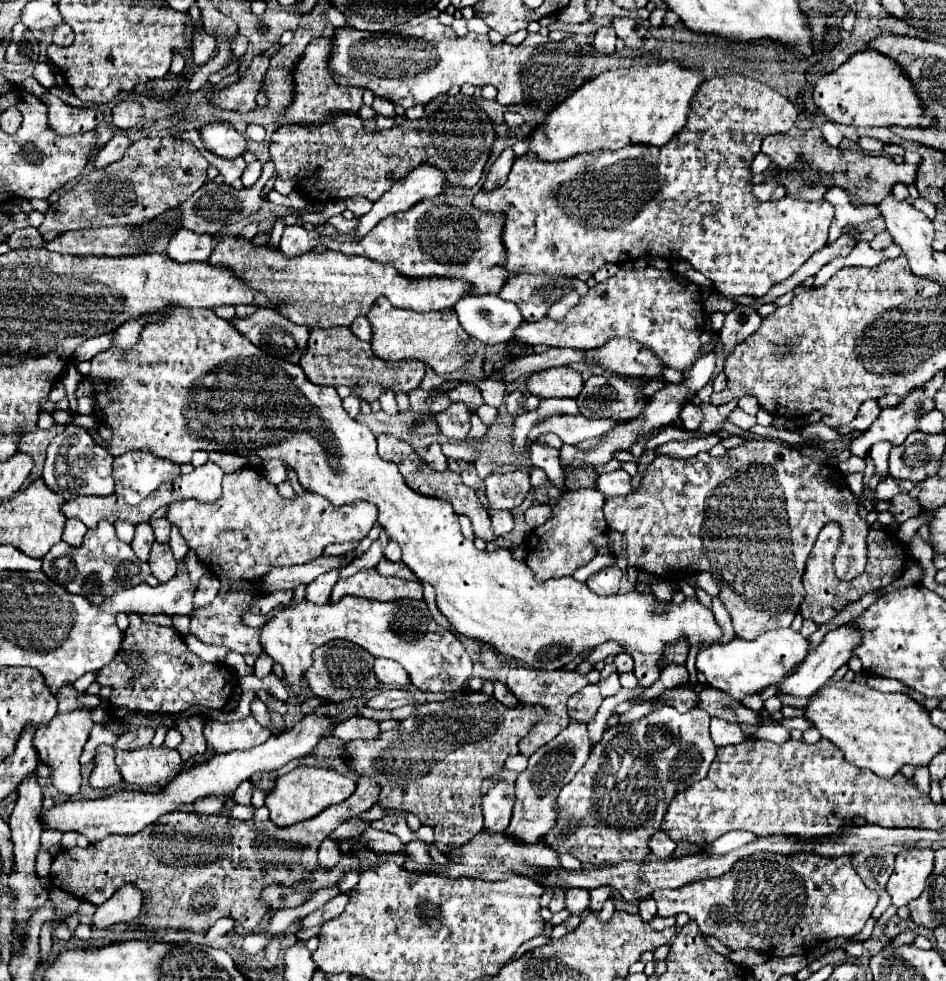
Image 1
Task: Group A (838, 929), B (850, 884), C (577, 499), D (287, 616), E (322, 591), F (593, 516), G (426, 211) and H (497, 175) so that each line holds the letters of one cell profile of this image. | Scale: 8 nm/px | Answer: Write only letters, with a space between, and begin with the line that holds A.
A B
C F
D
E
G
H

